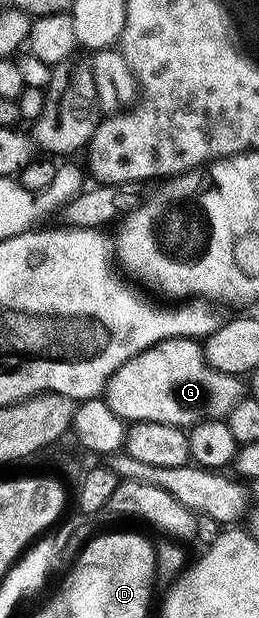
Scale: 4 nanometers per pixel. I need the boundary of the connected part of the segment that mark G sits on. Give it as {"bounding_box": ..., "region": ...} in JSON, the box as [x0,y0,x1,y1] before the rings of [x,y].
{"bounding_box":[103,337,243,429],"region":[[[193,337],[164,339],[145,351],[140,351],[121,365],[121,368],[109,378],[103,398],[107,405],[120,419],[129,423],[139,421],[163,421],[167,425],[186,429],[201,423],[204,419],[224,419],[231,408],[243,397],[243,383],[231,373],[219,373],[219,369],[211,369],[205,360],[202,344]]]}

